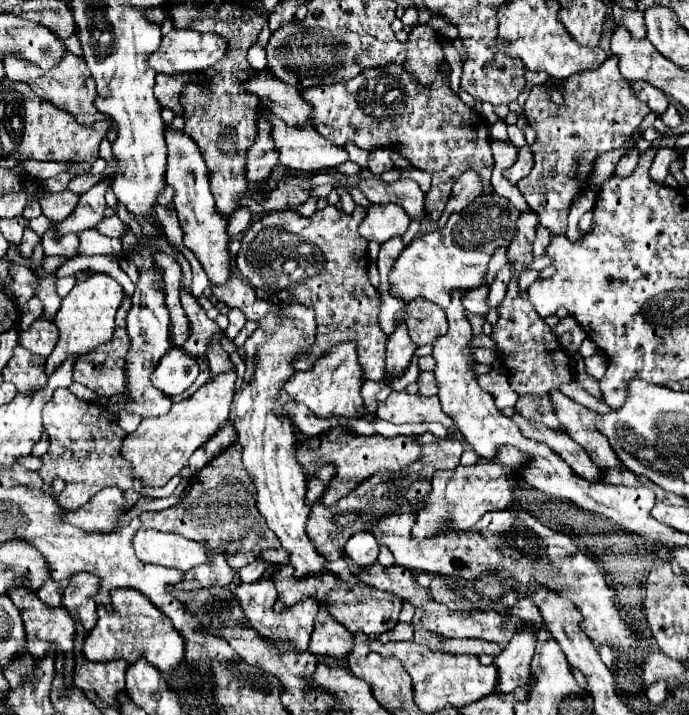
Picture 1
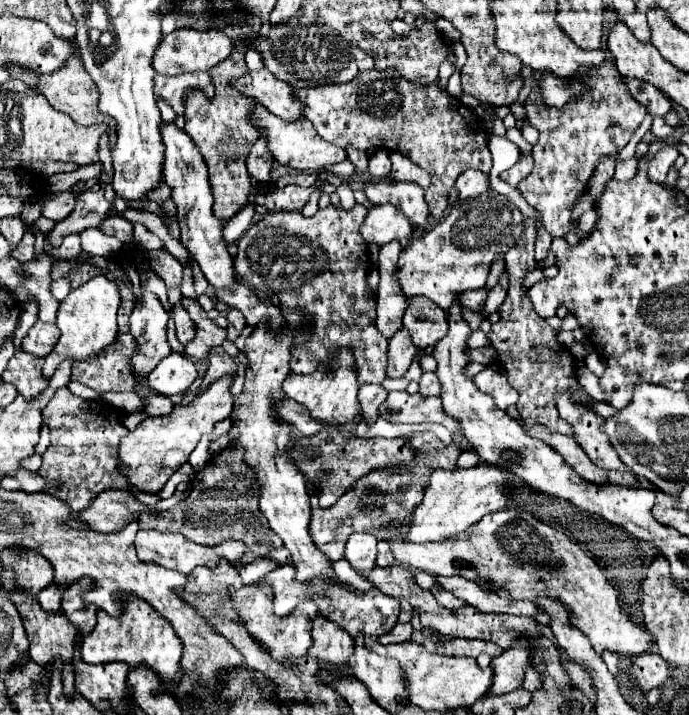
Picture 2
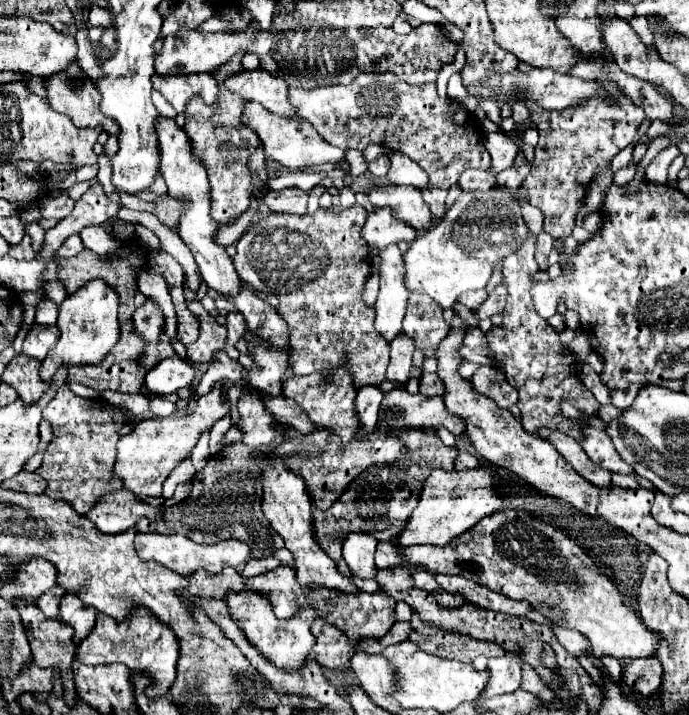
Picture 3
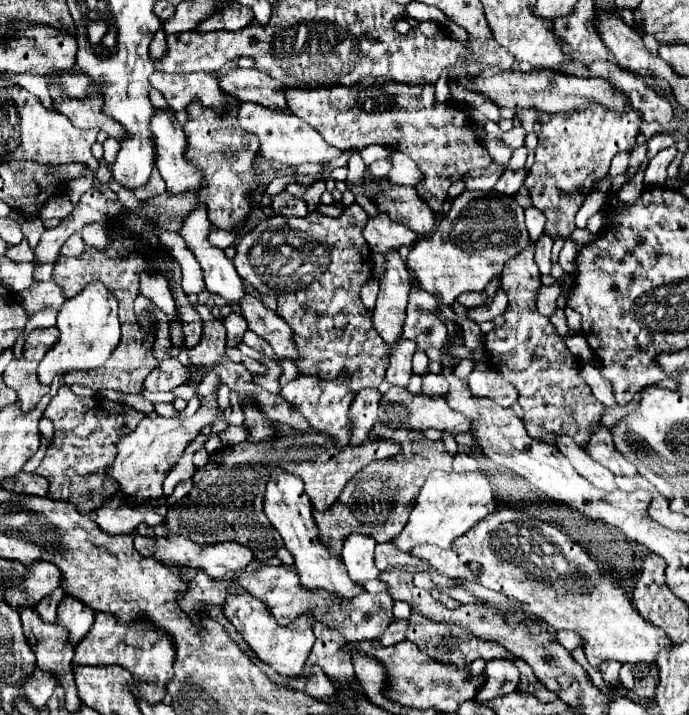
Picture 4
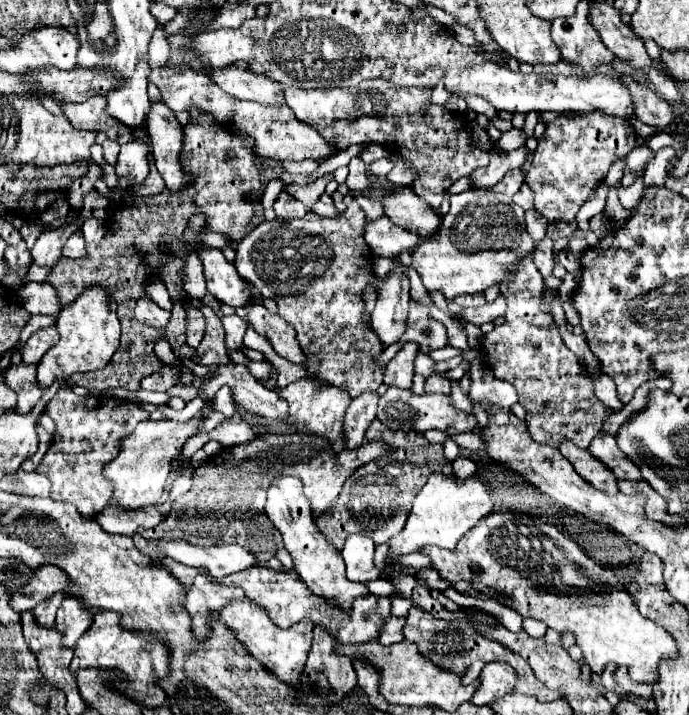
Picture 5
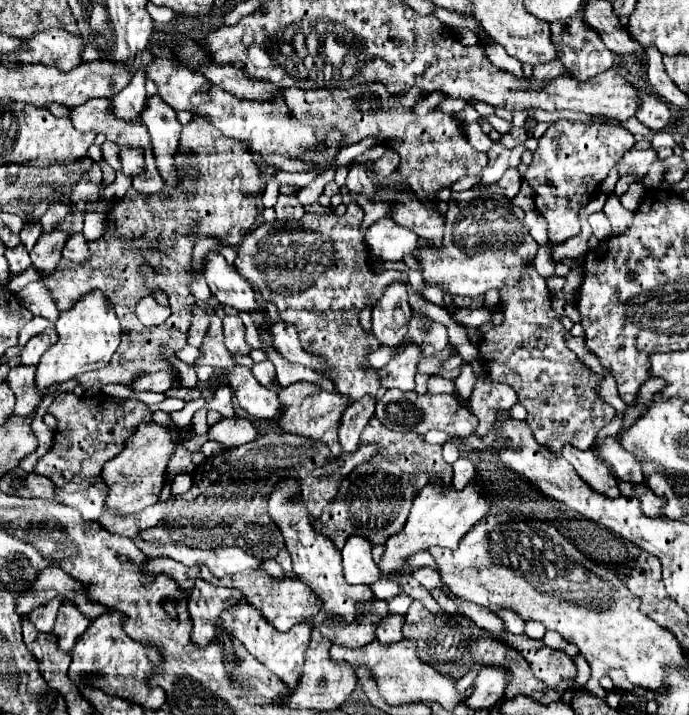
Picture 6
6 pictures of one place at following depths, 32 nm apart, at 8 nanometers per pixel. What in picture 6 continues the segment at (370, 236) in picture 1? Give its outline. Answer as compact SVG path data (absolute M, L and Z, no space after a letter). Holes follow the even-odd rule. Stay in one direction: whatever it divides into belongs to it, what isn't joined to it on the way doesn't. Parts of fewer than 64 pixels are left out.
M382 218L368 228L366 244L374 256L400 262L404 254L412 254L418 248L418 236L408 232L408 228L400 228L398 224L392 224L392 220Z

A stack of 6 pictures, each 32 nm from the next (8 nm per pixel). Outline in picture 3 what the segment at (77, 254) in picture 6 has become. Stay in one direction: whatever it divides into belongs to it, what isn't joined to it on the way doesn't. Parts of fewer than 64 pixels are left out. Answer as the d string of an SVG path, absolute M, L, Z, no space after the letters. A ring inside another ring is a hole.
M74 234L74 236L68 236L66 242L60 246L58 256L62 256L62 258L70 258L70 256L78 256L82 250L84 250L82 240L80 240L78 234Z

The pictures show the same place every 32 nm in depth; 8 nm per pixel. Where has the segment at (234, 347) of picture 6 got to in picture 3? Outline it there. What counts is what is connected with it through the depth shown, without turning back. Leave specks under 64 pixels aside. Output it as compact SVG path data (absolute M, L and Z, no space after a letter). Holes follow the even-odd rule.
M230 312L228 314L228 322L226 322L226 328L228 328L228 338L238 338L246 332L246 320L240 312Z

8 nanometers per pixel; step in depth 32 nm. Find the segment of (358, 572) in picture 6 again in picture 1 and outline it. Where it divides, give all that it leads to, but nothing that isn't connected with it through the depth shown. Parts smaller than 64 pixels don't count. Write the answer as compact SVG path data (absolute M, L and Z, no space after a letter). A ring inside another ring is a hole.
M366 531L352 535L344 546L346 554L360 566L370 566L378 558L378 543L373 534Z

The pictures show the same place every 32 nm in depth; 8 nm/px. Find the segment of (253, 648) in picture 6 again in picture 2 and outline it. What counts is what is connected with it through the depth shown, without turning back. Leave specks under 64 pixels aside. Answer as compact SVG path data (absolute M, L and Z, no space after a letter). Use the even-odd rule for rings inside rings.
M252 584L252 586L242 586L232 590L232 600L234 600L234 608L240 612L248 632L252 632L252 636L256 636L256 640L260 640L260 644L264 648L270 650L272 658L284 662L288 658L302 658L308 648L312 646L312 620L316 618L316 604L312 600L306 600L304 604L300 604L298 608L294 608L288 616L276 616L272 612L272 598L274 598L274 590L268 584Z

